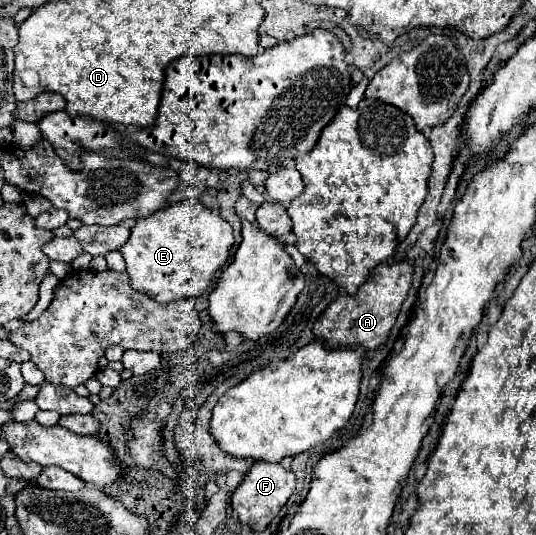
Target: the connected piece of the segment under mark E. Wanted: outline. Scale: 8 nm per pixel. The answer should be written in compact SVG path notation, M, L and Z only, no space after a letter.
M184 200L148 218L138 218L120 252L128 266L130 286L160 304L168 304L202 296L212 284L216 270L226 264L232 244L232 226L222 216L198 200Z

